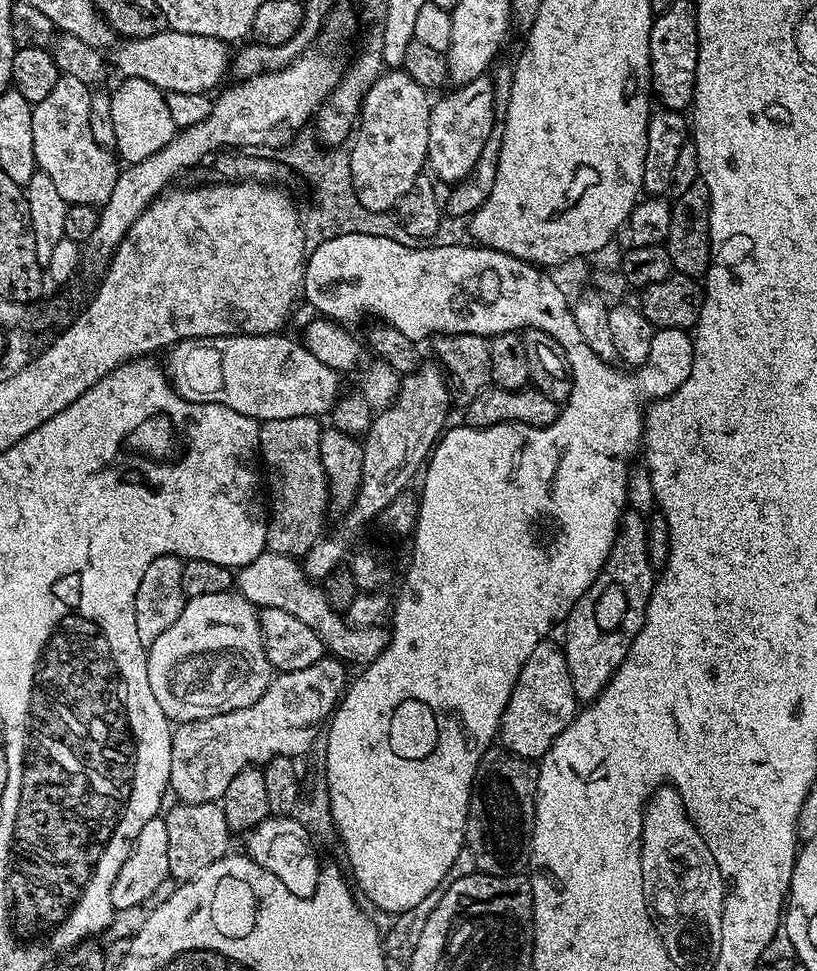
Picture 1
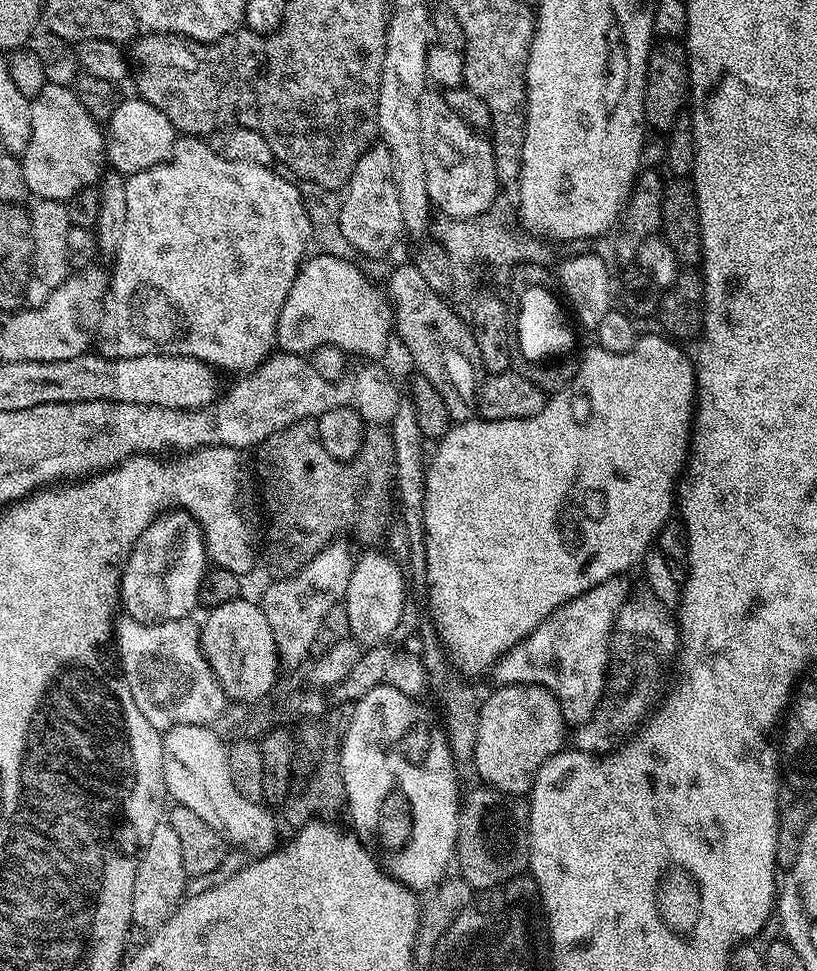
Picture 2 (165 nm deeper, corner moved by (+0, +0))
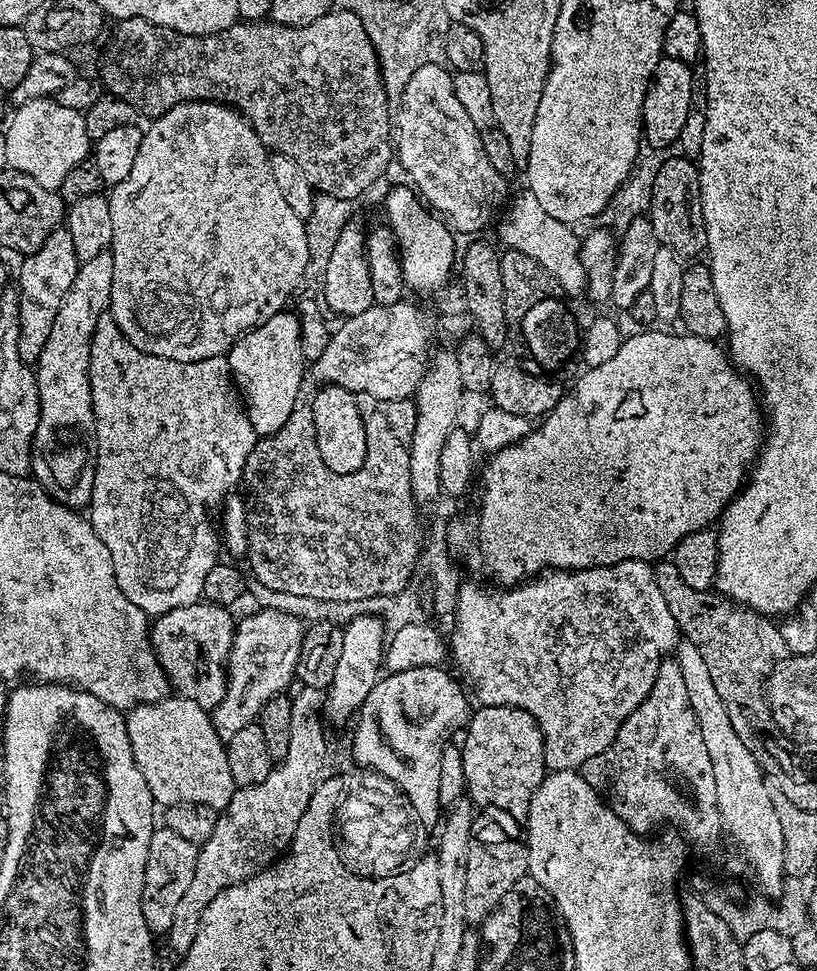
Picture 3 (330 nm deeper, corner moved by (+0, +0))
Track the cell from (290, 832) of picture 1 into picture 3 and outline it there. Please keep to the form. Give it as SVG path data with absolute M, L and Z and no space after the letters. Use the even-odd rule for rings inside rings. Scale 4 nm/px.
M172 694L156 704L137 704L127 713L126 723L134 762L138 770L142 770L142 778L146 778L146 786L150 786L150 794L157 805L201 804L217 810L228 805L237 789L230 774L228 749L212 724L211 715L198 706L198 702Z

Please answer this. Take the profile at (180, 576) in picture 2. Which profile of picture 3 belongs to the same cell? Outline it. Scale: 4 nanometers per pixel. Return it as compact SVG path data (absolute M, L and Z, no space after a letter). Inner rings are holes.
M105 314L98 318L94 326L94 334L90 342L88 377L92 387L92 413L96 419L96 473L90 519L92 529L98 534L98 538L102 538L102 542L106 542L106 550L110 550L110 562L114 562L114 578L122 594L126 594L126 598L130 598L130 602L134 602L134 606L141 608L150 618L161 616L170 610L178 610L182 606L195 604L203 597L206 574L210 574L210 570L218 562L219 556L216 555L222 552L222 540L218 535L217 525L215 528L211 518L208 517L208 500L219 501L227 497L235 489L232 487L235 484L237 487L241 483L246 458L250 458L250 450L254 450L258 439L256 432L250 426L250 418L233 381L227 355L194 362L178 362L170 358L158 358L154 354L146 354L124 337L111 314Z

